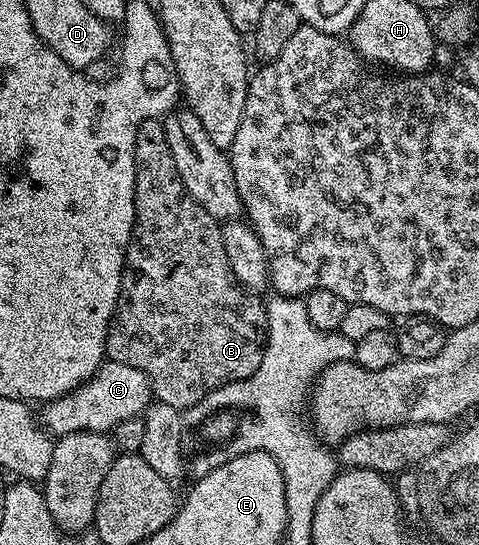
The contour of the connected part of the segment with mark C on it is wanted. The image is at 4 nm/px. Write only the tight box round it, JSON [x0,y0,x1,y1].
[41,360,152,438]

